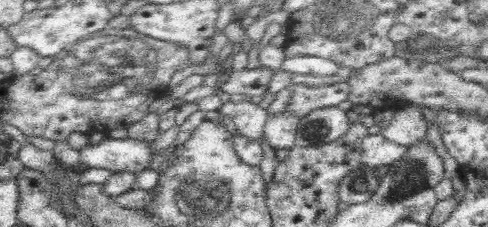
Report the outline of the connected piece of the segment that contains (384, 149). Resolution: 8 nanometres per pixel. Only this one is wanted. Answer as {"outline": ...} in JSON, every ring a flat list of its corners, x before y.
{"outline":[[381,134,368,135,362,141,360,163,373,170,381,165,391,165,395,159,401,159,403,153,407,153,407,146,399,145]]}

